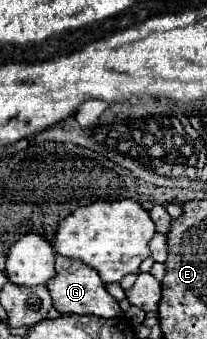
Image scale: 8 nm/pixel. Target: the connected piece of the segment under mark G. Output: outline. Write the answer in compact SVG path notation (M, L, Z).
M57 255L57 277L51 279L51 283L47 283L47 289L53 297L53 307L59 313L83 313L83 315L97 315L97 317L121 317L123 311L119 307L119 303L107 293L105 283L101 281L99 273L91 267L87 267L85 263L79 263L75 259L67 259Z

